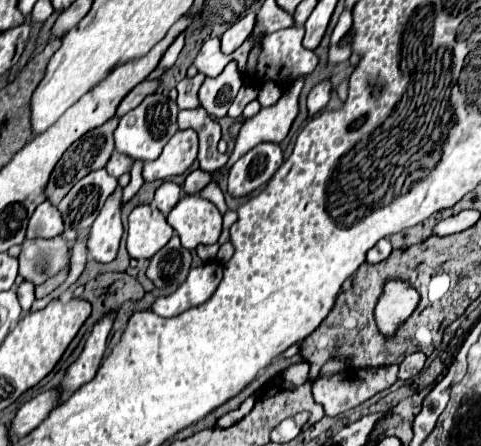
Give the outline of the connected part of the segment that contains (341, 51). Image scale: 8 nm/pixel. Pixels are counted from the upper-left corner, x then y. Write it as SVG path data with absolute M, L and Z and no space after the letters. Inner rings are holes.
M331 46L329 48L329 58L327 58L327 64L329 66L335 66L335 64L341 64L341 62L347 62L351 56L351 48L349 46Z

